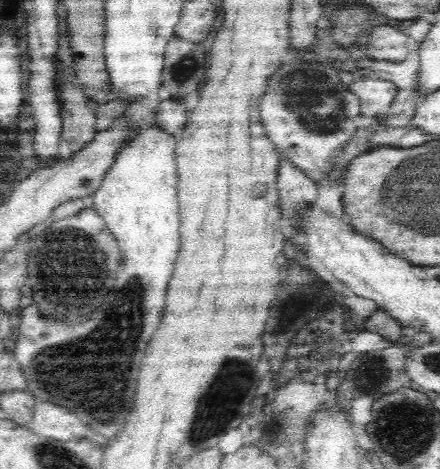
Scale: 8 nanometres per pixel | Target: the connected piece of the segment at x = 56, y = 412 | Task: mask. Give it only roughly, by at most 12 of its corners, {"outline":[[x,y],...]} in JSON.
{"outline":[[35,404],[31,431],[56,442],[89,428],[68,408]]}

